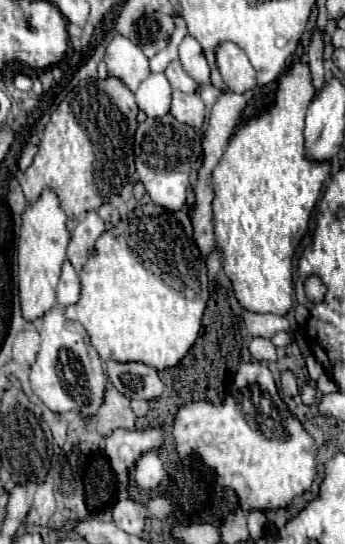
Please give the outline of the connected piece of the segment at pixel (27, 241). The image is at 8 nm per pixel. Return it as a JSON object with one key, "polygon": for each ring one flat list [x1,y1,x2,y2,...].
{"polygon":[[46,189,36,203,26,207,18,243,18,289,22,317,26,321,36,321,50,307,56,307,56,285,60,279,62,263,66,259,68,241,70,235,66,231,66,213,62,211,56,193,52,189]]}

